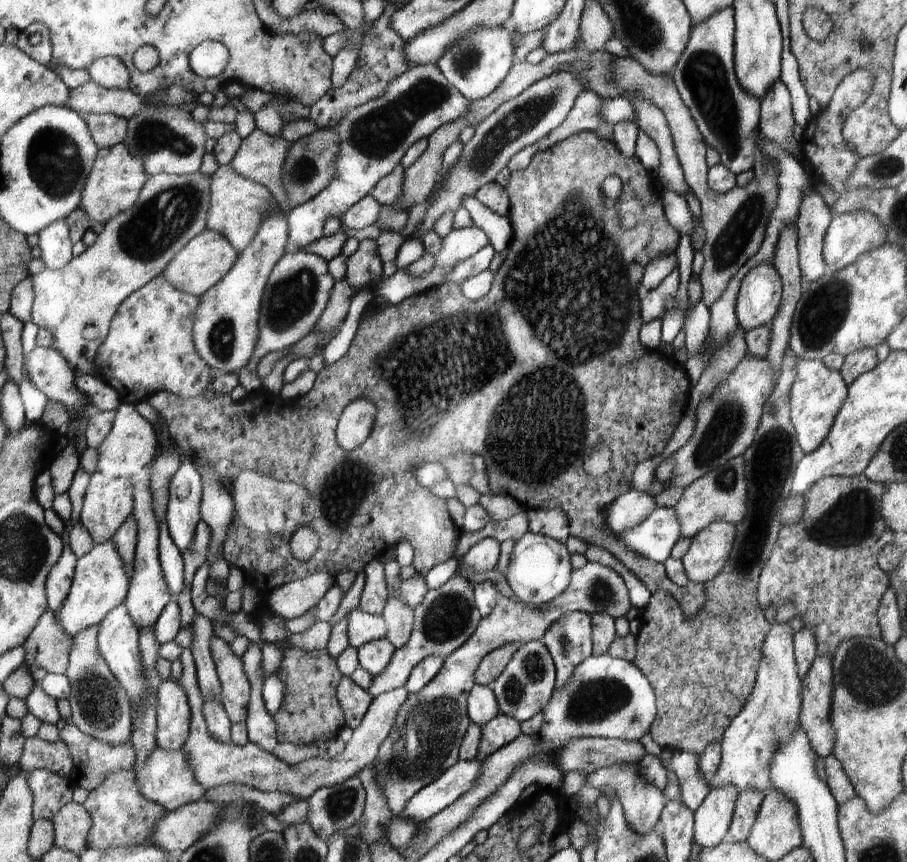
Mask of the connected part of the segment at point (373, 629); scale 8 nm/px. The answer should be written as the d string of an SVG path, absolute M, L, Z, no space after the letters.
M354 609L349 614L348 636L354 648L360 648L360 646L364 646L368 642L386 638L388 626L384 622L382 615L366 614L366 612L362 612L360 609Z

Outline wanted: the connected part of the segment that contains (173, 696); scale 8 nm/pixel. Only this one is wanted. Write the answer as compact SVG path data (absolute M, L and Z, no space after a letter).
M165 680L158 690L158 744L164 750L184 749L192 730L192 705L182 682Z

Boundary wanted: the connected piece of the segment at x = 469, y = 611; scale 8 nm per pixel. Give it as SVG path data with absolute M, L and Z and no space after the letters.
M456 573L440 588L428 590L424 600L413 611L414 624L410 640L394 651L392 662L388 664L388 668L384 668L386 672L373 678L372 686L367 690L373 697L404 687L411 672L427 656L448 658L471 638L482 622L482 613L475 603L474 585L467 577Z

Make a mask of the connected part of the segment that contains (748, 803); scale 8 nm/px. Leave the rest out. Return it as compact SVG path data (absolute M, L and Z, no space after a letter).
M743 792L736 803L734 818L731 820L730 834L734 842L747 842L755 826L764 794L762 792Z

